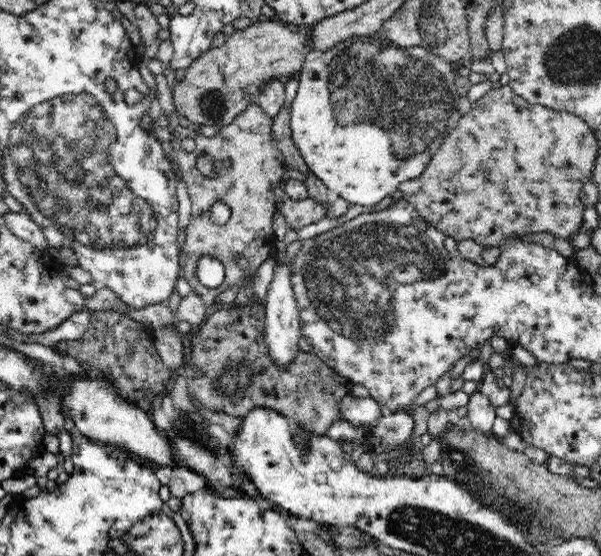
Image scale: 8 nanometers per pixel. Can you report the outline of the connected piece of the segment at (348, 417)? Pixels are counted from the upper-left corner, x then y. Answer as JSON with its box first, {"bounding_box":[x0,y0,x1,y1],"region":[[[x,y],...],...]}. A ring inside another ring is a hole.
{"bounding_box":[340,393,384,429],"region":[[[349,393],[340,400],[340,415],[344,421],[348,421],[352,425],[371,425],[371,429],[376,428],[384,411],[382,411],[380,404],[371,397],[356,398],[352,393]]]}

